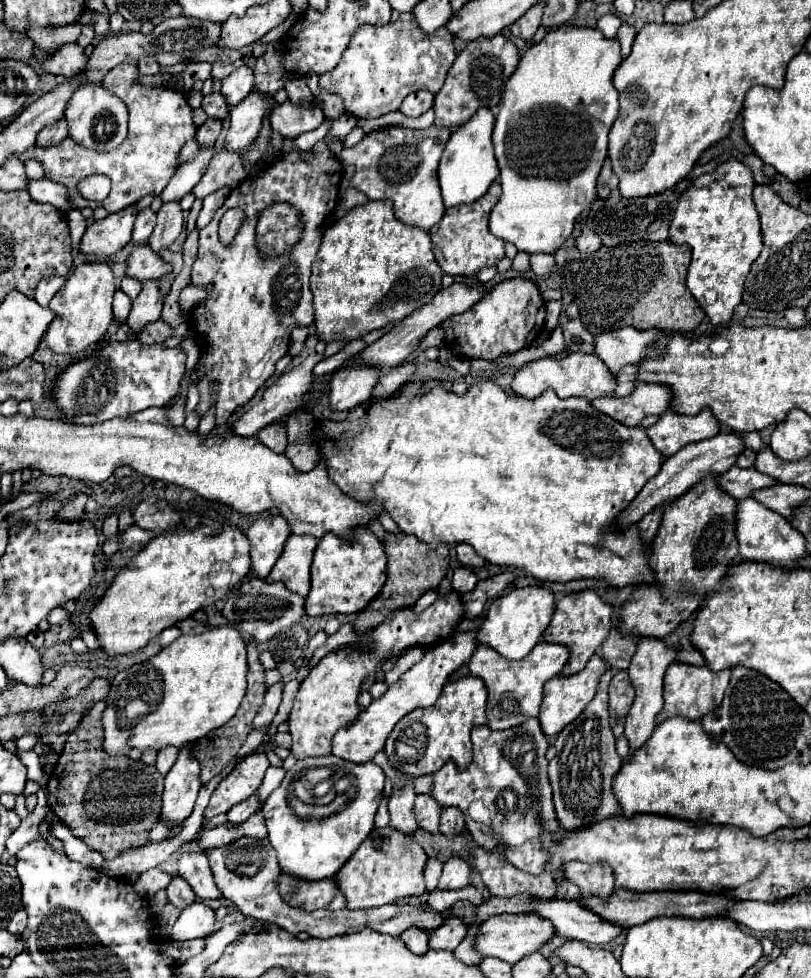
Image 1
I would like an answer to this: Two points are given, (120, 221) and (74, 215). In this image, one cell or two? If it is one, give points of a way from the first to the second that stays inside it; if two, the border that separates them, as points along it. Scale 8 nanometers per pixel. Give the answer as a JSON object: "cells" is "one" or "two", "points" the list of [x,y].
{"cells":"two","points":[[79,256],[78,247],[81,238],[83,237],[83,234],[85,233],[85,230],[88,226]]}

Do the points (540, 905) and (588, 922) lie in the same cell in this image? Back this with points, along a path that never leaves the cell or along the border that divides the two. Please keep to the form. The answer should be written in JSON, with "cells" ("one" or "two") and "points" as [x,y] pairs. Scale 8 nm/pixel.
{"cells":"one","points":[[558,912]]}

